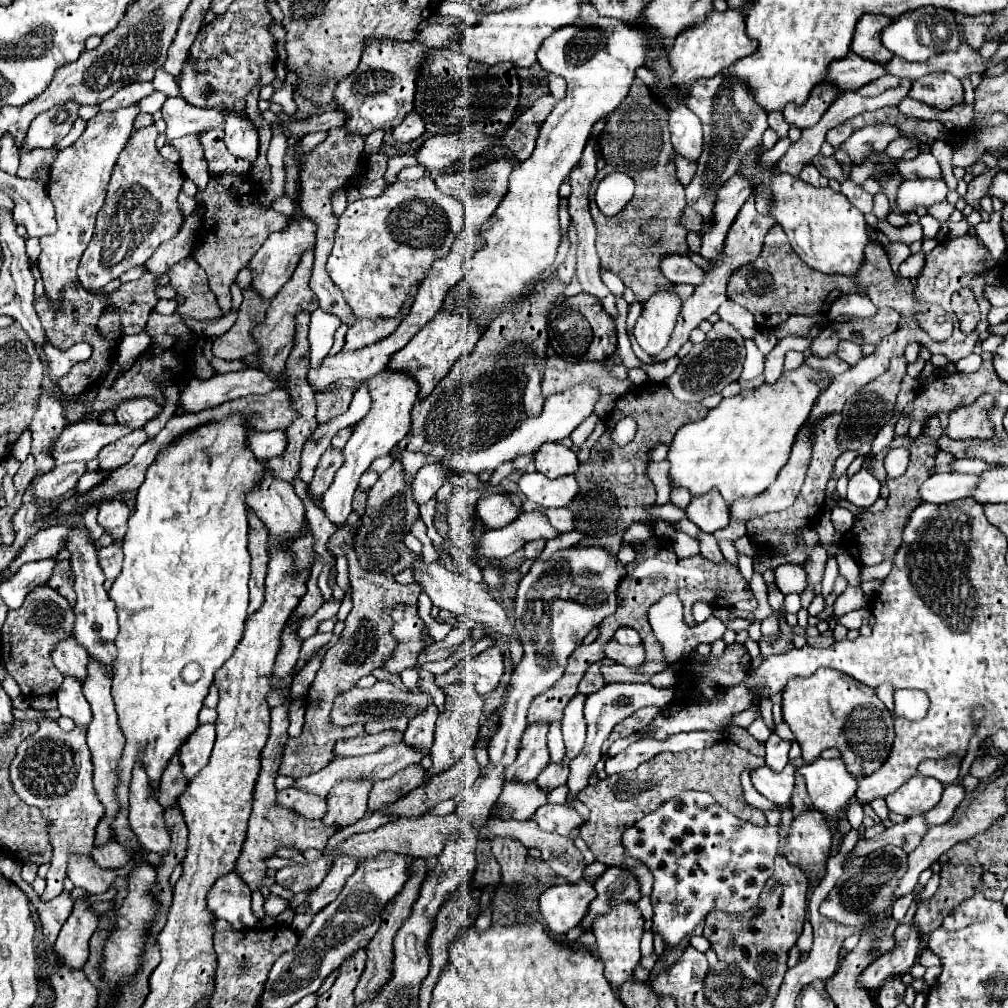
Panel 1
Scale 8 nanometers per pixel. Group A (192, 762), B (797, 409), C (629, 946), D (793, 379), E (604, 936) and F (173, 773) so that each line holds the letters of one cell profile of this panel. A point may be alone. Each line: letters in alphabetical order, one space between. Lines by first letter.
A
B D
C E
F

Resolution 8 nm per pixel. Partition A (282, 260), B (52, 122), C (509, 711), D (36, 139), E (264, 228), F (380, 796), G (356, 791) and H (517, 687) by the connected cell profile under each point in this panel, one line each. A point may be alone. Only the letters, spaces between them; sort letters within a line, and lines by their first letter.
A
B D
C H
E
F
G

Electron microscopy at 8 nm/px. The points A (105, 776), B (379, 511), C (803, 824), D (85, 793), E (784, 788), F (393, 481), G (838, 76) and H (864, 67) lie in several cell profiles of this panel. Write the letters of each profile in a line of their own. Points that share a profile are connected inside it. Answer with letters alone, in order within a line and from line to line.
A
B F
C
D
E
G H

